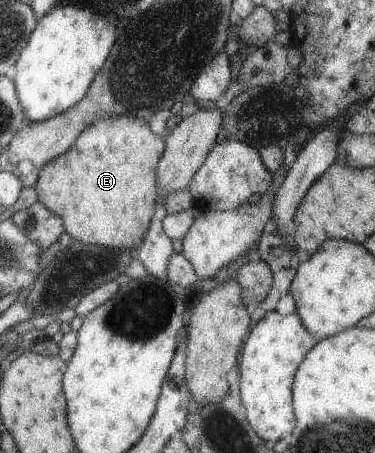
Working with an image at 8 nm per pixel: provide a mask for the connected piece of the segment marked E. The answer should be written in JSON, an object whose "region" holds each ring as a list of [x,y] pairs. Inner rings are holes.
{"region":[[[111,117],[113,121],[95,121],[87,129],[81,131],[77,141],[53,161],[46,161],[38,171],[34,189],[38,202],[55,211],[63,221],[63,231],[77,237],[77,241],[87,241],[93,245],[109,247],[109,249],[129,249],[139,241],[147,229],[149,215],[155,203],[155,179],[153,169],[164,150],[161,135],[153,135],[145,121],[133,121],[133,117]]]}

